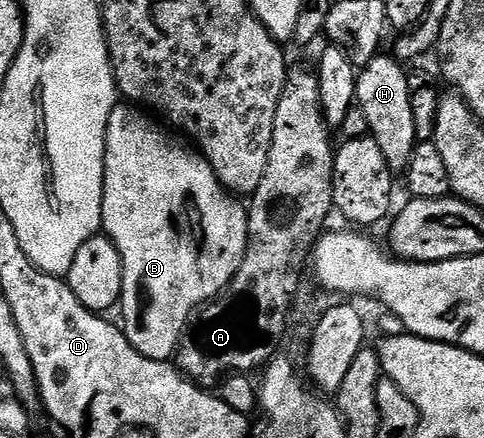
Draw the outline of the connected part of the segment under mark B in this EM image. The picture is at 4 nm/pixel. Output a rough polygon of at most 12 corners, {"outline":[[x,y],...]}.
{"outline":[[137,105],[108,116],[120,325],[170,362],[248,210]]}

